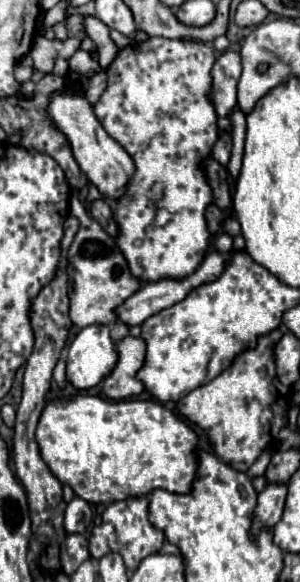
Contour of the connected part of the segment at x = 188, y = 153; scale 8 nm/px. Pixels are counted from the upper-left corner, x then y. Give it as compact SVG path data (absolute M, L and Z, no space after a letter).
M150 38L142 44L122 48L114 62L106 68L108 88L94 106L94 114L102 128L130 154L136 164L136 174L130 180L124 198L116 200L114 220L118 224L116 246L124 254L134 278L142 284L158 280L182 280L198 268L210 250L210 232L206 228L206 206L214 202L206 182L202 162L212 156L210 150L218 140L216 110L208 100L210 70L214 66L214 48L196 40Z

